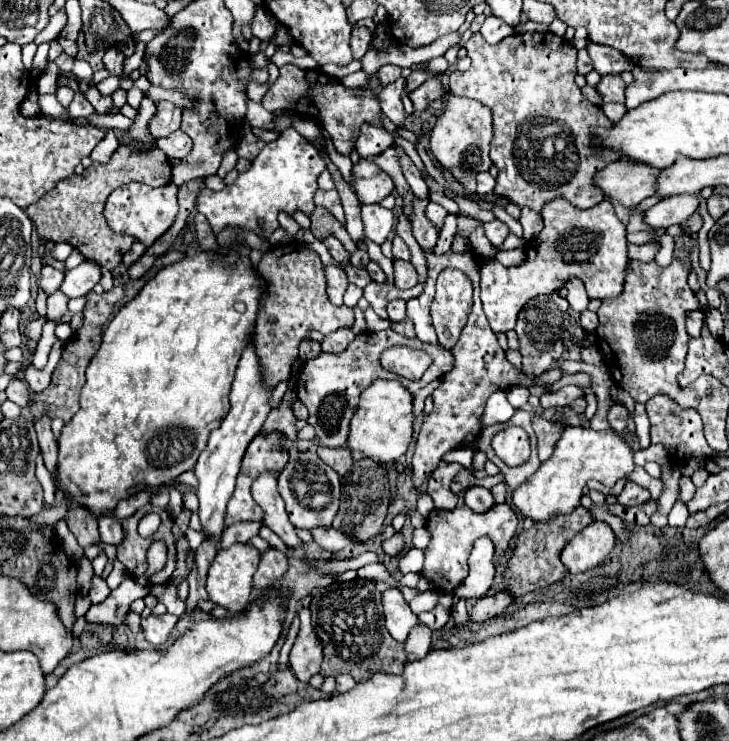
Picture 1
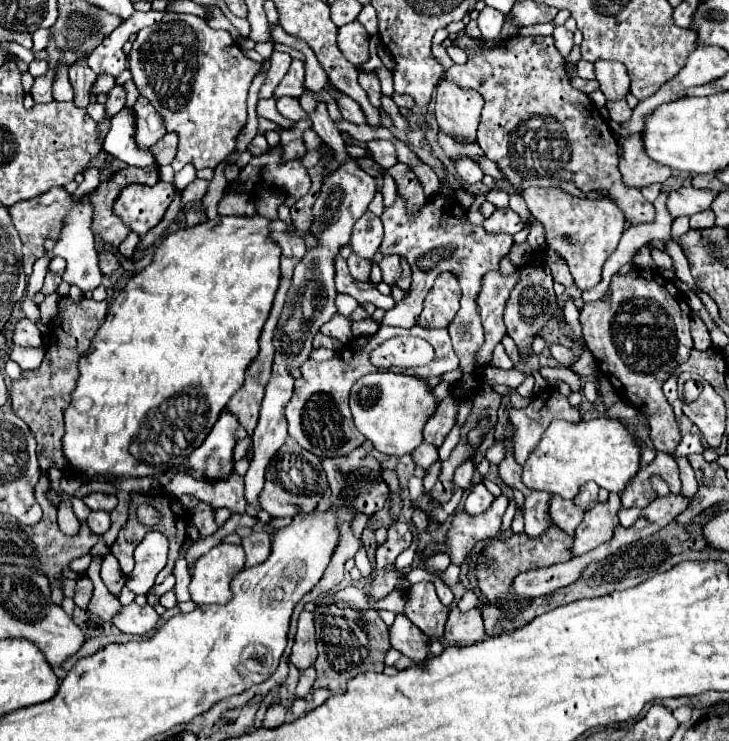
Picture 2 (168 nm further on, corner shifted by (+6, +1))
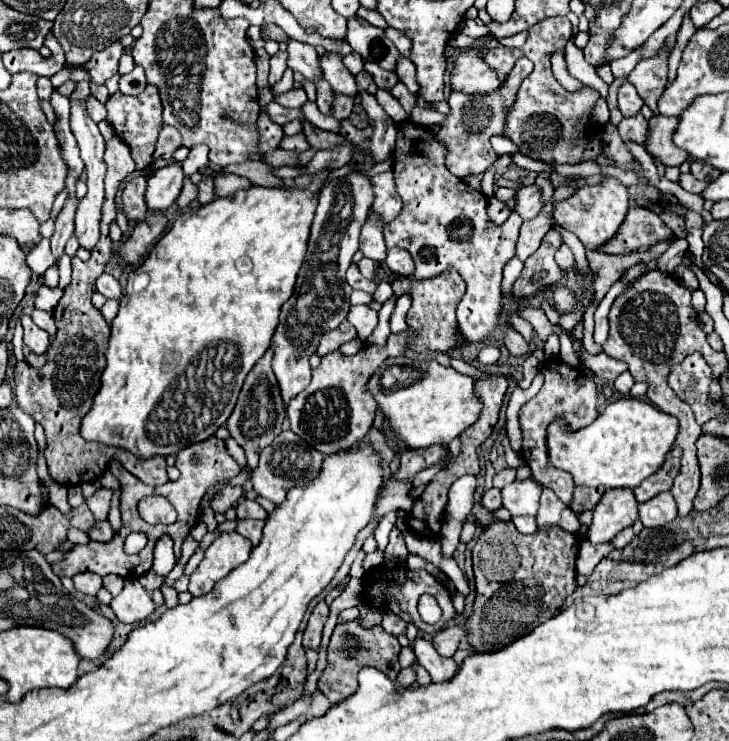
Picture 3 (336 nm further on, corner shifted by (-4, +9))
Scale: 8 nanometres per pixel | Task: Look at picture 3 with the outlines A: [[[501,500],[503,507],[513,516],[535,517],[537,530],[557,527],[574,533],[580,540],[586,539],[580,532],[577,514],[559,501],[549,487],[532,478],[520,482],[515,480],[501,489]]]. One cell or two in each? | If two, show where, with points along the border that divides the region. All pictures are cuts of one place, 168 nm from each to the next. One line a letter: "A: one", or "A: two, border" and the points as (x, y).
A: two, border (541, 485), (538, 501), (535, 516)

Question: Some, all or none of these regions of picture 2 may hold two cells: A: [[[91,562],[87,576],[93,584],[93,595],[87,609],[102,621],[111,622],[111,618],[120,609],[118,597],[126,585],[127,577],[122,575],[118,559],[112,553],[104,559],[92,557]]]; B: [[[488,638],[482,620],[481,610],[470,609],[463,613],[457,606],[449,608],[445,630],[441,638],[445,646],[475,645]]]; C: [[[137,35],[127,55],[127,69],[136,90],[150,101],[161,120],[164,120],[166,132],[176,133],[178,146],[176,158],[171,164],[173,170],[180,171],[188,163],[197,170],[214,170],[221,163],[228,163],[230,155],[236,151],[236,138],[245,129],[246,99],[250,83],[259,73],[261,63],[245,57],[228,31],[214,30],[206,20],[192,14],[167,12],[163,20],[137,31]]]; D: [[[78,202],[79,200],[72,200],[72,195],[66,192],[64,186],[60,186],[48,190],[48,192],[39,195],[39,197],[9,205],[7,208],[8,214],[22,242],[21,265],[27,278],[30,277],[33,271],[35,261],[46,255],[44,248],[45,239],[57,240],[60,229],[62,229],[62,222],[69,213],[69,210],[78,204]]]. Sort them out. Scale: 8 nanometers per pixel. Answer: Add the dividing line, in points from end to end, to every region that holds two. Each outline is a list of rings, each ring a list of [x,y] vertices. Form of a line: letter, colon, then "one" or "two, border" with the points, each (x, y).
A: two, border (103, 559), (99, 563), (99, 576), (105, 586), (117, 597)
B: one
C: one
D: one

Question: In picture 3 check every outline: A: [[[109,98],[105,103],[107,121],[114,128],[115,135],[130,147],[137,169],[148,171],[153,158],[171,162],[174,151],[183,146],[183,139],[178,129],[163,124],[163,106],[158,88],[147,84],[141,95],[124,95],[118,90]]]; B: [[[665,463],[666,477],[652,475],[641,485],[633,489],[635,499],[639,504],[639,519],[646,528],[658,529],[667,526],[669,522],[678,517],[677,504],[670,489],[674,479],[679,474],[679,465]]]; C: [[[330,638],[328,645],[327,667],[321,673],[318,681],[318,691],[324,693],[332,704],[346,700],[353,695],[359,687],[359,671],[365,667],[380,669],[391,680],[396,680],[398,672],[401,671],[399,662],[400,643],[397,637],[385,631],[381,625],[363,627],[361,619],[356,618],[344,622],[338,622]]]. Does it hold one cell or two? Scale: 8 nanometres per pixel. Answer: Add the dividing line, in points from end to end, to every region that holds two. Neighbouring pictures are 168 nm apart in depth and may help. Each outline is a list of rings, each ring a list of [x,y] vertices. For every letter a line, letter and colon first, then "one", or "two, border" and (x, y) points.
A: two, border (163, 124), (155, 141), (153, 157)
B: two, border (669, 491), (666, 490), (655, 494), (639, 504)
C: one

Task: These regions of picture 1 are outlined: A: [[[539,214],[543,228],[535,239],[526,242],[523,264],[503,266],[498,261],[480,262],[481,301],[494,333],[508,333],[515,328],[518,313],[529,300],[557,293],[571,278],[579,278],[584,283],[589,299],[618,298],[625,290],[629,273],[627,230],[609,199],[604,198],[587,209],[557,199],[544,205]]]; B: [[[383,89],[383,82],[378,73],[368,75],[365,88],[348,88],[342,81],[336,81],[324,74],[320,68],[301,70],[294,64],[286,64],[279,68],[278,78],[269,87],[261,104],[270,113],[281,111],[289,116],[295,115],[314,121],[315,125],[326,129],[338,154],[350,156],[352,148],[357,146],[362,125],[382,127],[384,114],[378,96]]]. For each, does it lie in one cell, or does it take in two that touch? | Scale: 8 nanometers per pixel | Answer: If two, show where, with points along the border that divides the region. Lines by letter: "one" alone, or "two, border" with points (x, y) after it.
A: one
B: one

